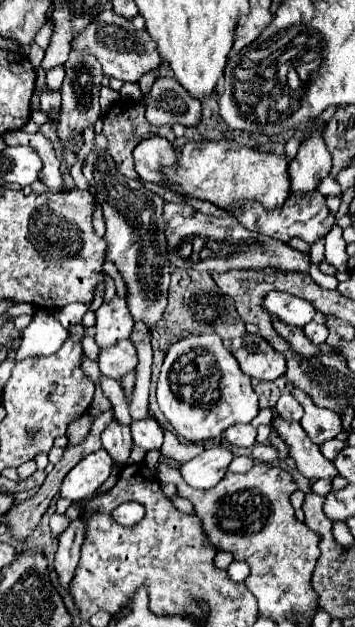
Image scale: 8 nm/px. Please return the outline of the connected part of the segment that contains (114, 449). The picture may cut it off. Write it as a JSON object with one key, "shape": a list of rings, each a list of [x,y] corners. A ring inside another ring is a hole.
{"shape":[[[113,419],[109,427],[105,427],[105,431],[101,433],[101,441],[103,441],[103,449],[107,449],[107,453],[115,459],[115,465],[127,463],[129,451],[133,447],[129,425],[121,425],[119,421]]]}

